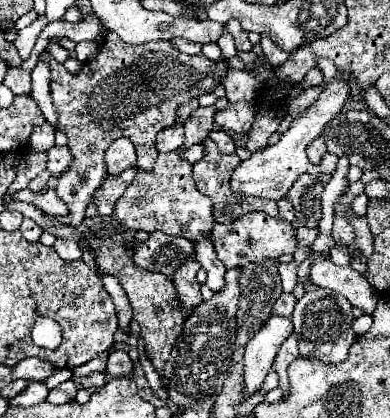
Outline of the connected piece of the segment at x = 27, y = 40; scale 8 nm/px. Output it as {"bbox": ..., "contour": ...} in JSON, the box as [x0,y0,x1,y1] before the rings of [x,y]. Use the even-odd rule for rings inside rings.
{"bbox":[16,16,46,60],"contour":[[[40,16],[38,20],[34,20],[32,24],[28,24],[24,30],[20,30],[20,34],[18,34],[18,38],[16,38],[16,48],[18,48],[18,52],[20,52],[20,56],[26,60],[28,56],[30,56],[30,50],[32,50],[32,46],[34,46],[34,42],[36,42],[36,38],[38,38],[38,34],[42,32],[42,28],[46,26],[46,20]]]}

